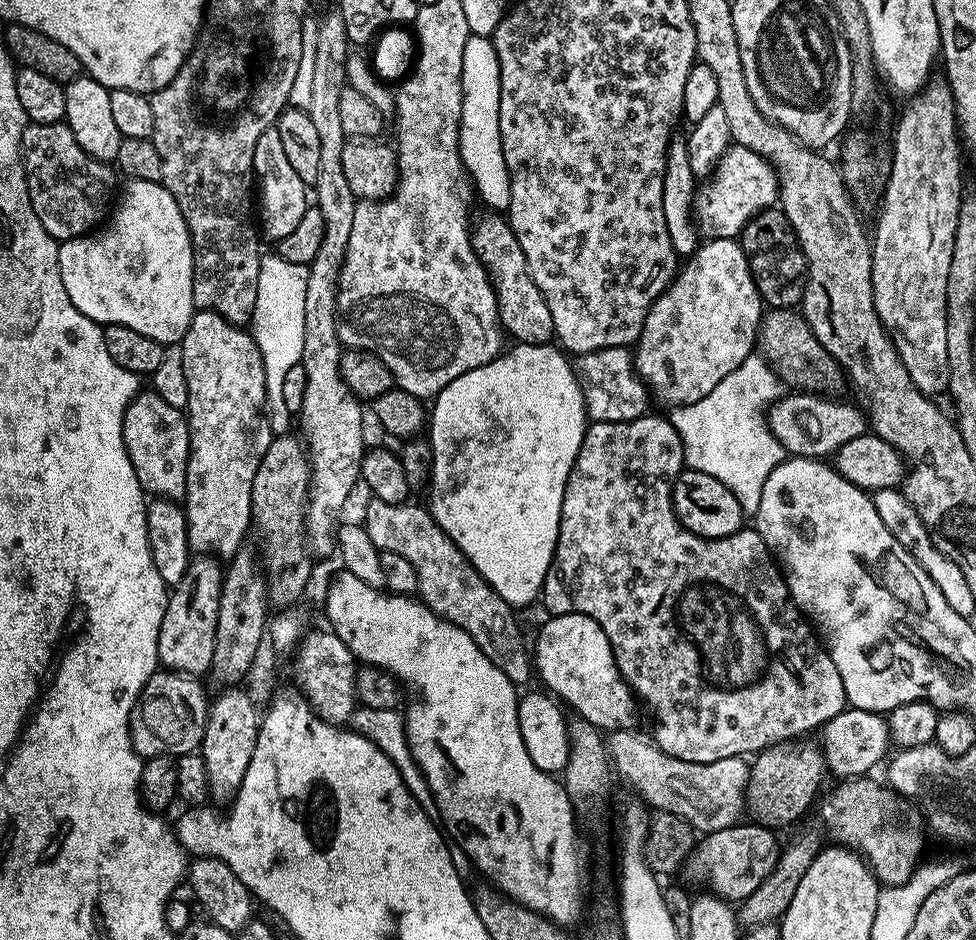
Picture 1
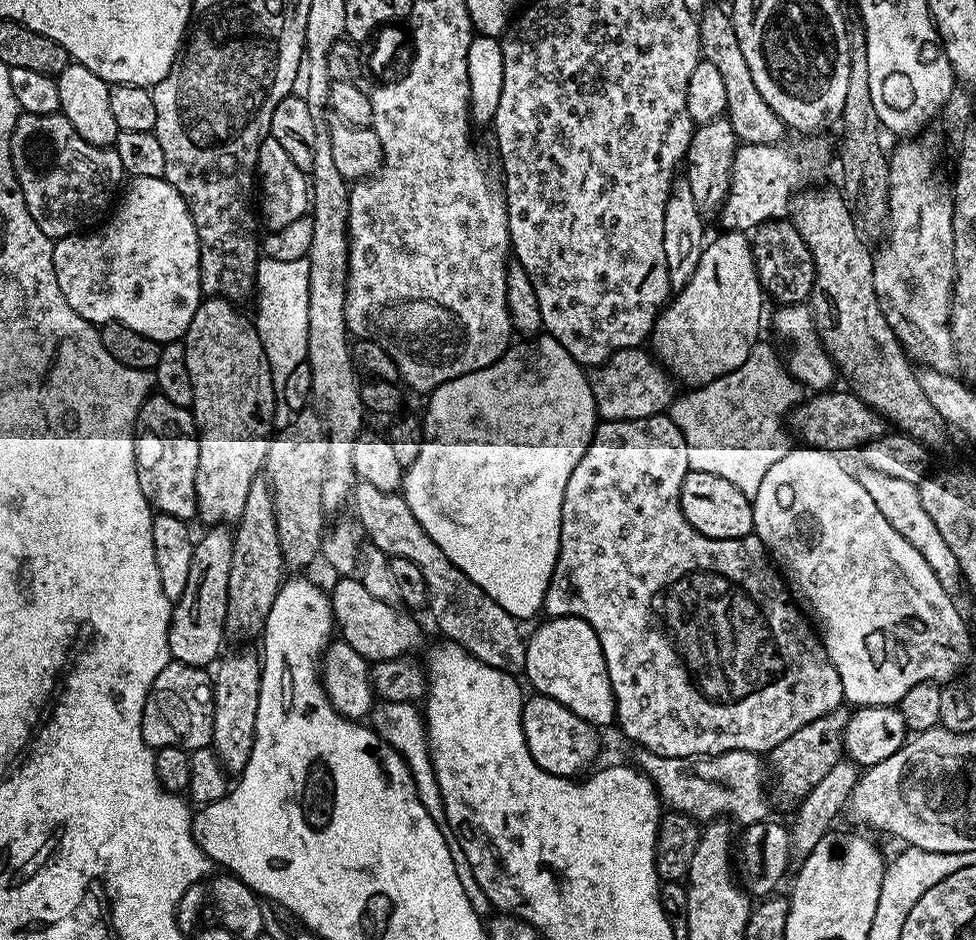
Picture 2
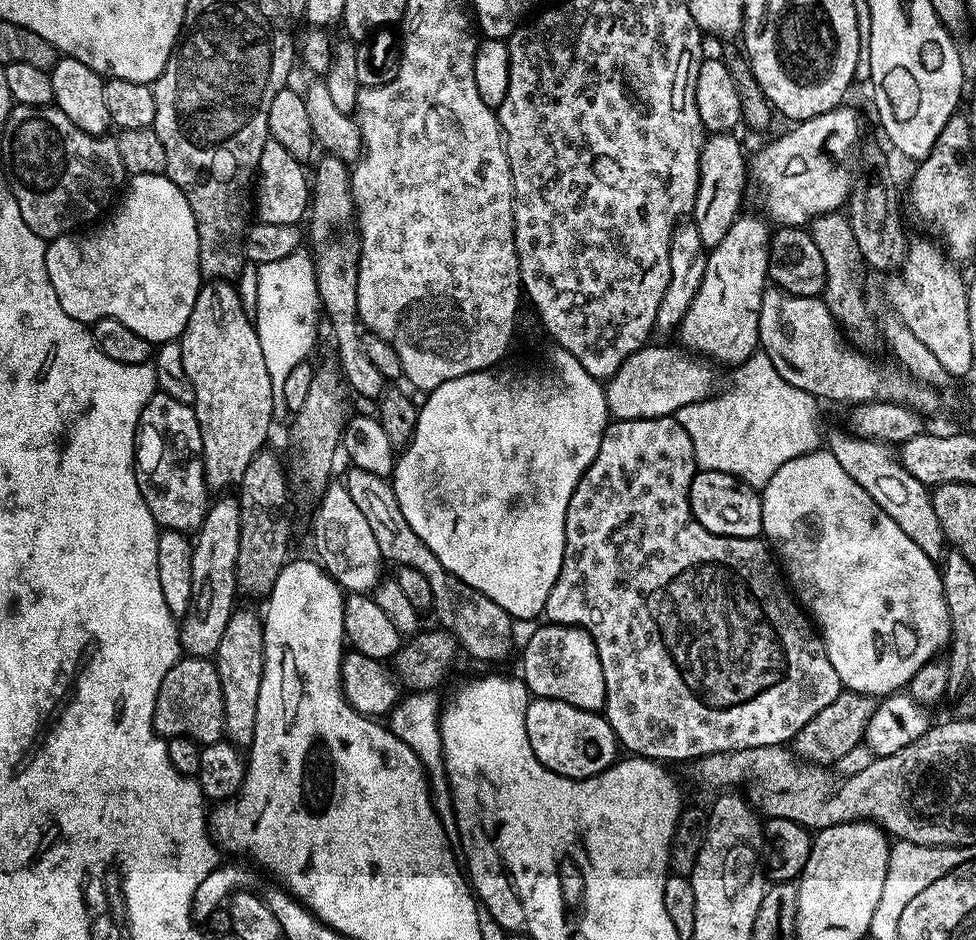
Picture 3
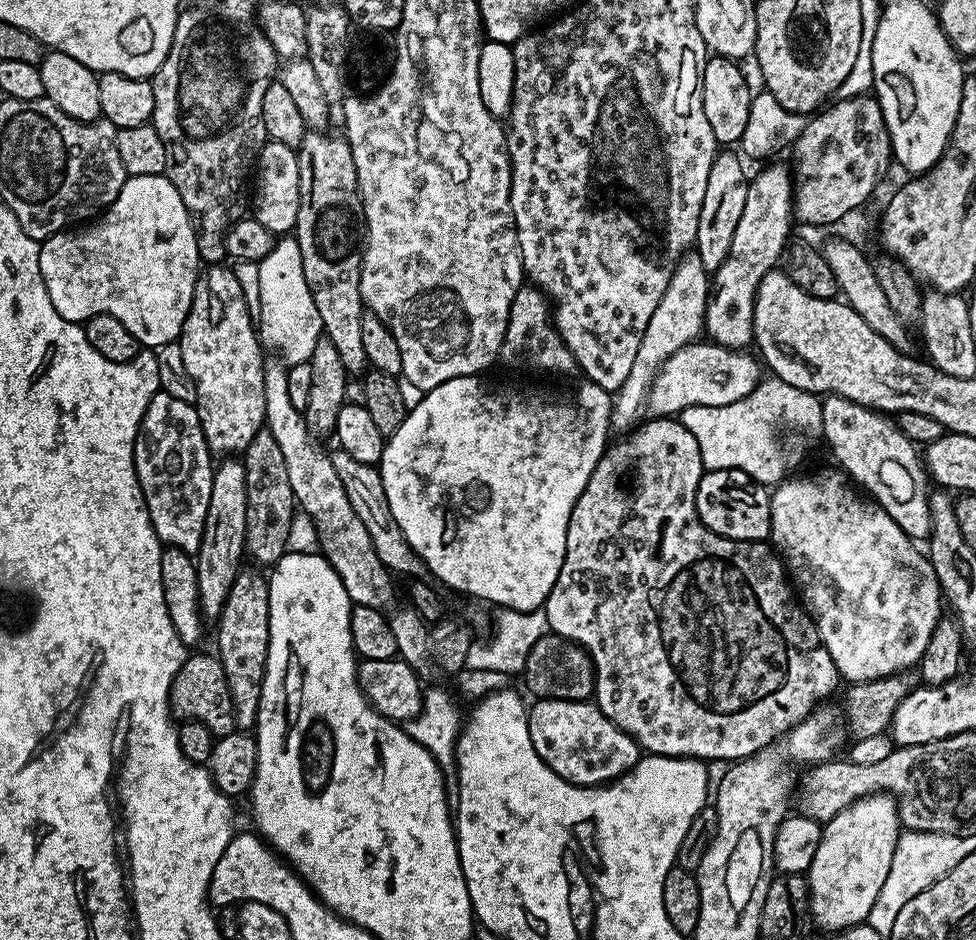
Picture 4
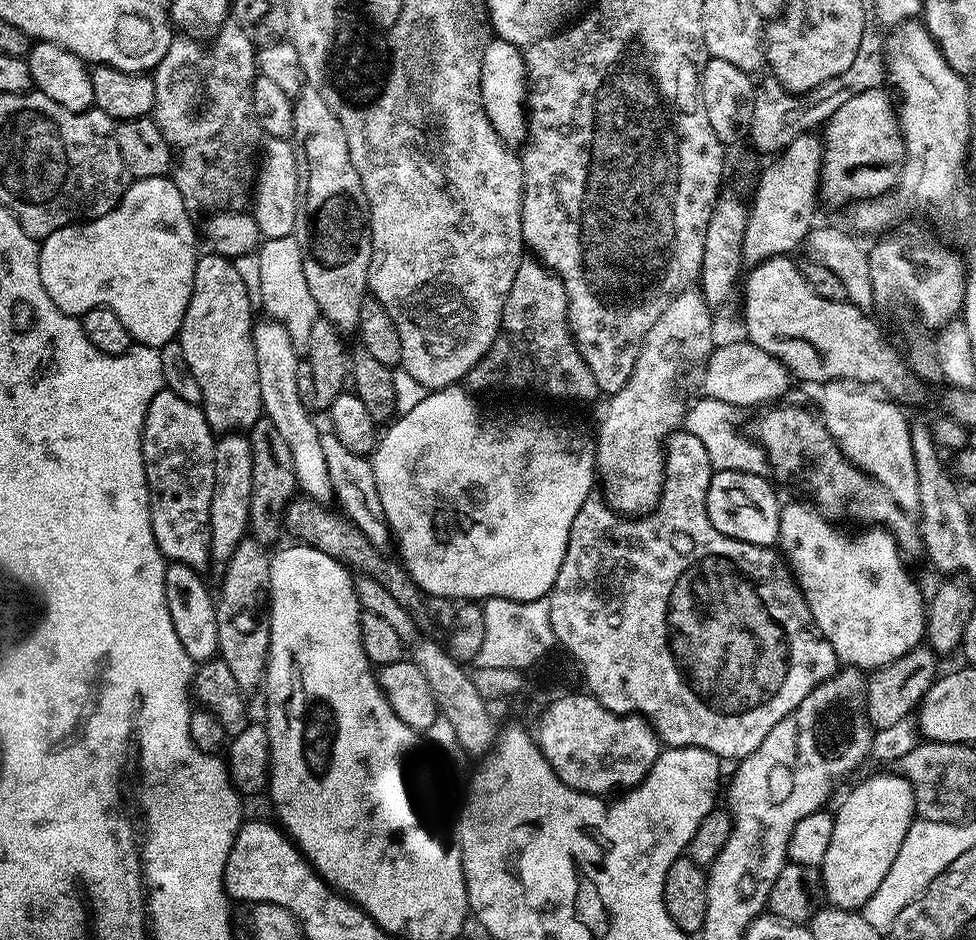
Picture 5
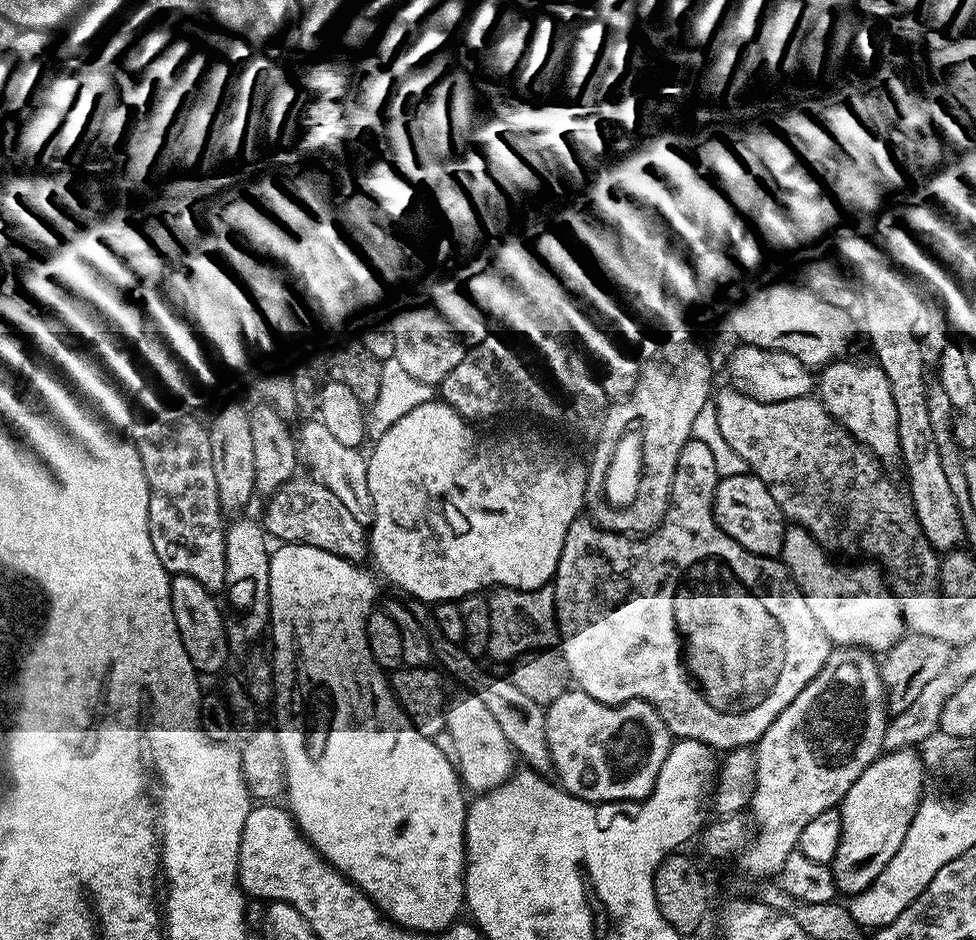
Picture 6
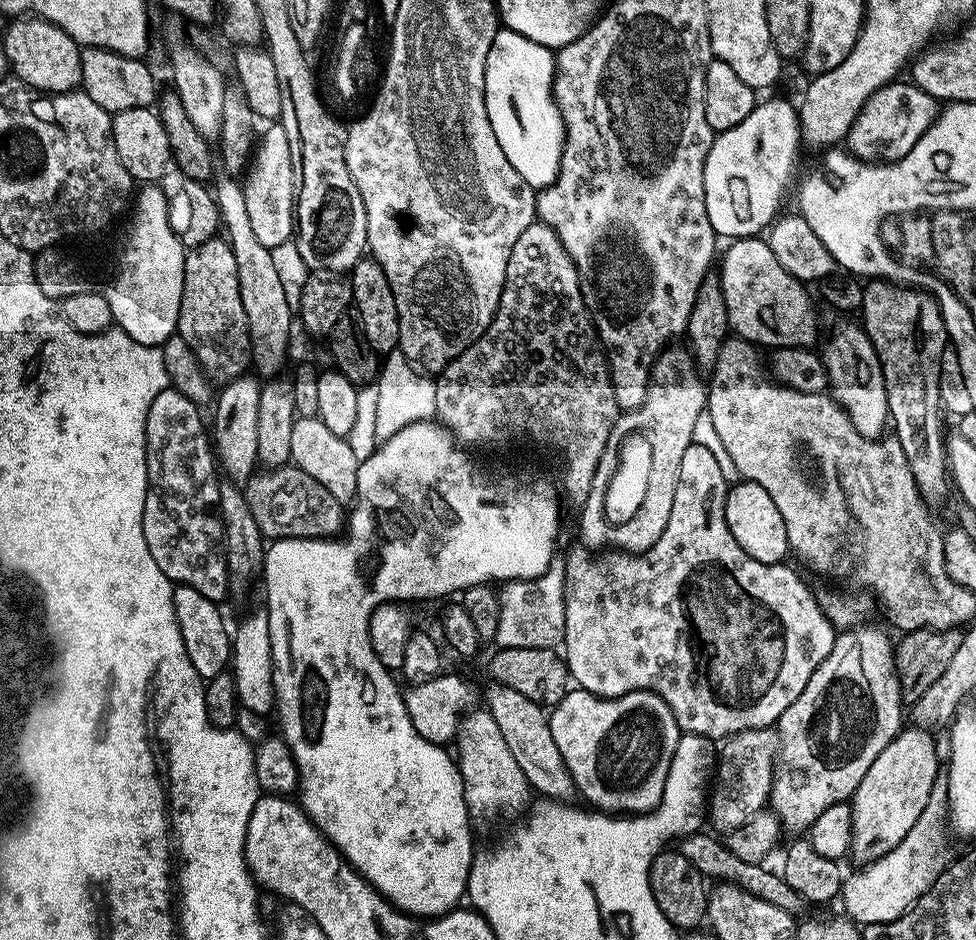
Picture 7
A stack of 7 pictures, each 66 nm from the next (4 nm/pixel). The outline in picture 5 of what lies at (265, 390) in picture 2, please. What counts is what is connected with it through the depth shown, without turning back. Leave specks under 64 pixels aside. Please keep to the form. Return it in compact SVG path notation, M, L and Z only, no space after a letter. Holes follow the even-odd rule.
M204 254L196 261L194 286L180 327L182 354L202 386L200 404L213 433L247 430L262 416L262 386L258 386L258 358L252 341L252 300L244 276L227 256Z

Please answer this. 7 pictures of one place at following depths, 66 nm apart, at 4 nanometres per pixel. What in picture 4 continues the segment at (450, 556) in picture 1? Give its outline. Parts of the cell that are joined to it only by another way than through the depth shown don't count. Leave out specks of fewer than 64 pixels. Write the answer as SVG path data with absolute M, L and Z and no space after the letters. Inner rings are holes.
M336 450L331 453L334 470L338 470L338 478L342 478L342 486L346 486L346 498L350 498L350 506L362 518L366 530L370 530L370 542L374 542L374 550L378 550L378 558L393 574L409 572L409 577L424 578L429 575L428 568L412 553L412 547L406 542L398 522L392 516L390 506L386 502L386 494L382 486L379 467L362 462L354 462L350 454Z

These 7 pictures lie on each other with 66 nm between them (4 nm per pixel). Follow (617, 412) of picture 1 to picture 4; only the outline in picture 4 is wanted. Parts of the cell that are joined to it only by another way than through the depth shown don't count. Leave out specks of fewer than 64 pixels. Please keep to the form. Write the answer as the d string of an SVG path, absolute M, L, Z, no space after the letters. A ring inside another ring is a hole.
M693 342L682 346L682 350L674 350L674 354L662 362L648 388L647 415L676 418L690 406L730 406L730 402L746 398L762 379L761 361L748 354L738 348L723 348L721 344L711 342Z

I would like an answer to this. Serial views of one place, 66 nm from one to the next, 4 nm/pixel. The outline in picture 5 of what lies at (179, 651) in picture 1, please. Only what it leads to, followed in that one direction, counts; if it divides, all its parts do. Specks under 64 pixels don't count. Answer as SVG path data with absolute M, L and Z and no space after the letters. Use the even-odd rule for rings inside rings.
M224 434L219 437L214 446L214 498L210 498L210 554L212 555L211 563L217 566L223 566L227 564L230 554L234 554L234 550L238 546L238 542L245 539L249 535L250 529L248 526L248 519L250 518L250 490L252 489L252 481L254 477L251 476L251 472L254 470L254 464L252 462L252 455L250 454L250 442L247 435L244 434Z

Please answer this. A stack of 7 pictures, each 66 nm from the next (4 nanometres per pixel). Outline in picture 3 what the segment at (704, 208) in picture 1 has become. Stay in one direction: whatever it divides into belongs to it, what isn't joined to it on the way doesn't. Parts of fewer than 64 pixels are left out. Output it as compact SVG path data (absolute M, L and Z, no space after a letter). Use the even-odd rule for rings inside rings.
M841 106L826 114L818 114L809 120L801 120L791 125L792 132L786 132L777 140L770 139L750 160L750 176L764 195L764 208L767 219L780 226L798 228L807 225L820 216L840 212L848 203L852 186L856 183L857 173L852 173L852 164L858 160L860 140L860 120L849 106Z

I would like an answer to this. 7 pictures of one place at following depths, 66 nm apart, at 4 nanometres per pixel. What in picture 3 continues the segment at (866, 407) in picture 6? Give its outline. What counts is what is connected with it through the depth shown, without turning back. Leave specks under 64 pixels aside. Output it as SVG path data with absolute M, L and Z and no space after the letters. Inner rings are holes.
M836 432L826 440L834 458L838 458L838 466L842 466L842 470L846 470L846 474L850 474L850 478L854 478L854 482L858 482L858 486L862 486L862 490L866 490L866 494L870 494L870 498L874 498L874 502L878 502L878 506L882 506L882 510L894 518L894 522L898 522L902 534L906 534L906 538L910 538L910 542L914 542L922 554L939 561L945 555L946 541L938 514L934 514L929 485L918 482L918 478L914 478L910 470L902 466L899 455L887 443L864 440L844 432Z

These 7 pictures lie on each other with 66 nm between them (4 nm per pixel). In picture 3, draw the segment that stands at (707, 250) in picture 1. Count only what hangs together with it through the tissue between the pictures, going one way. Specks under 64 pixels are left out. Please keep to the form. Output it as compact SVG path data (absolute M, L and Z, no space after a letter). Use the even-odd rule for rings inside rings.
M741 214L730 230L726 230L726 238L709 251L702 286L698 286L698 294L694 294L694 302L690 302L690 310L686 310L678 329L679 343L687 351L717 365L731 366L743 364L757 351L760 343L758 318L768 280L769 239L767 219Z

